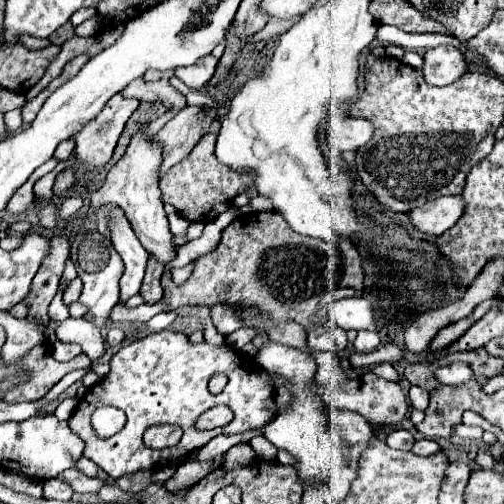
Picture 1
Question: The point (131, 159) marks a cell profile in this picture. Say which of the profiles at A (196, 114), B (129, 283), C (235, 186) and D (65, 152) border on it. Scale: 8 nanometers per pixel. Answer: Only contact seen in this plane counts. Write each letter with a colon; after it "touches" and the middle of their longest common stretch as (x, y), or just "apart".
A: touches (161, 155)
B: touches (133, 229)
C: touches (160, 190)
D: apart

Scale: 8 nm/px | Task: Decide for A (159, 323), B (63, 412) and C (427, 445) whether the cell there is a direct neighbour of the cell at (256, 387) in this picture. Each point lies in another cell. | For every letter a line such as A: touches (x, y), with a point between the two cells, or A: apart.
A: touches (156, 330)
B: touches (73, 410)
C: apart

